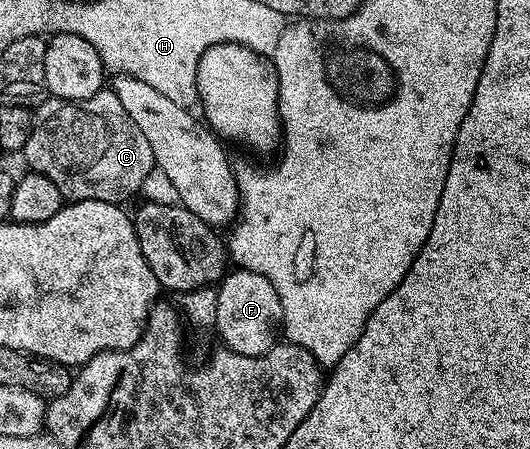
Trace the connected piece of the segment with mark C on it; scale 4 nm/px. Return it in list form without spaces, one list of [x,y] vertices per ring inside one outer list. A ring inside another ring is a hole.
[[[103,89],[90,99],[54,99],[46,98],[33,116],[31,137],[23,152],[25,167],[43,177],[55,181],[62,200],[65,201],[107,201],[124,204],[137,190],[144,188],[155,171],[151,141],[143,137],[139,125],[127,117],[127,109],[111,89]]]

